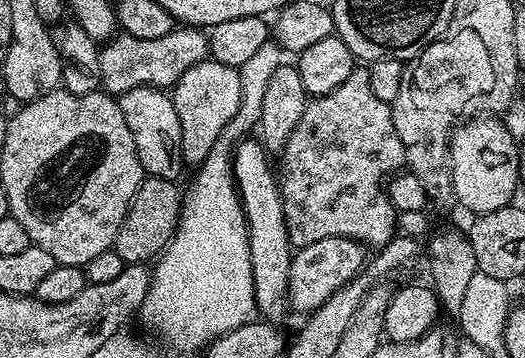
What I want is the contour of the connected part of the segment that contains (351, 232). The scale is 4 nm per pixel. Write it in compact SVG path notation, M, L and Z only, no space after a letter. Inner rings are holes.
M355 69L348 81L307 102L304 117L286 138L280 158L284 217L295 248L324 237L348 237L367 249L377 249L395 238L396 212L384 184L406 167L406 154L394 132L390 104L372 93L365 69Z

